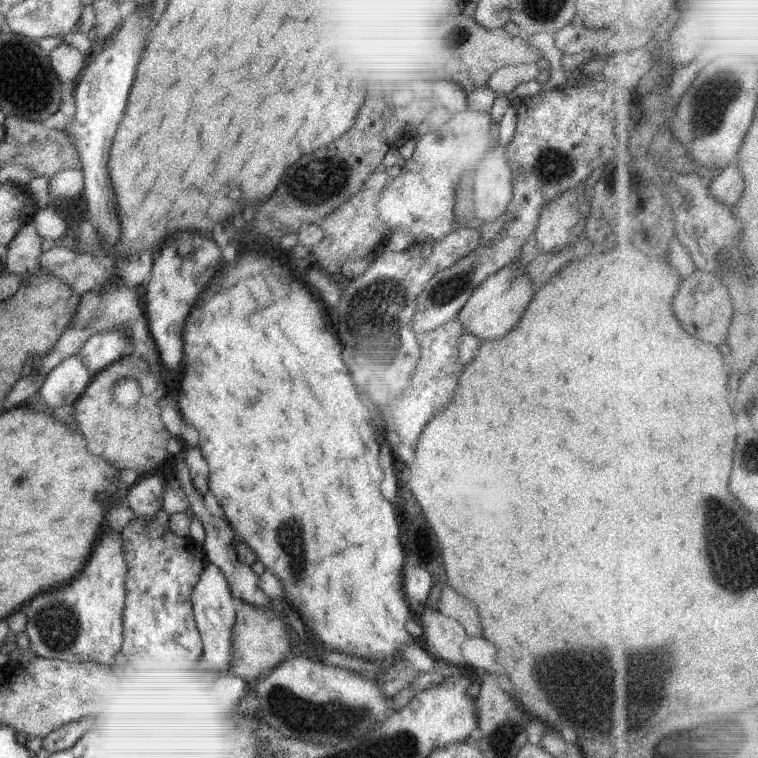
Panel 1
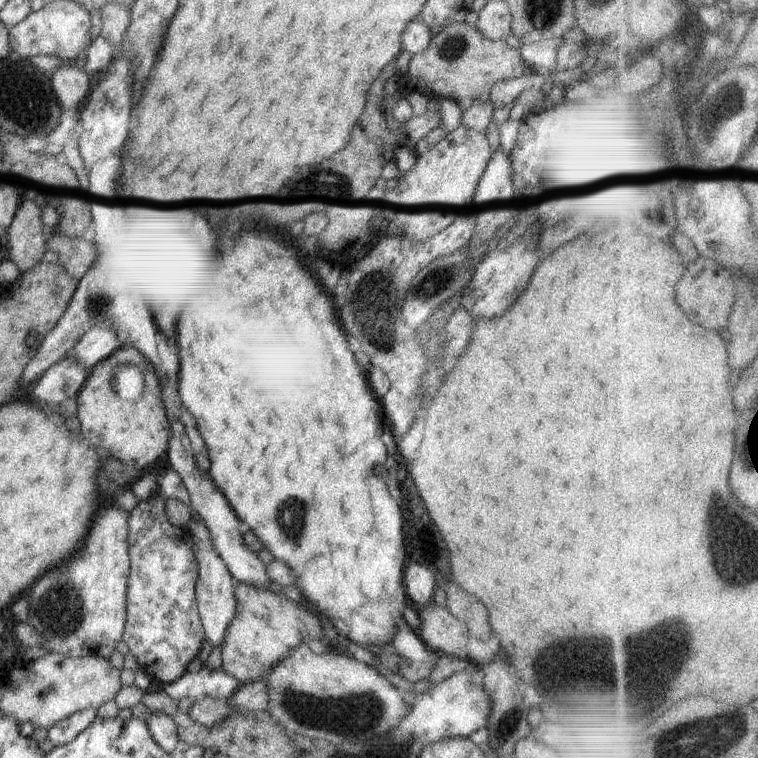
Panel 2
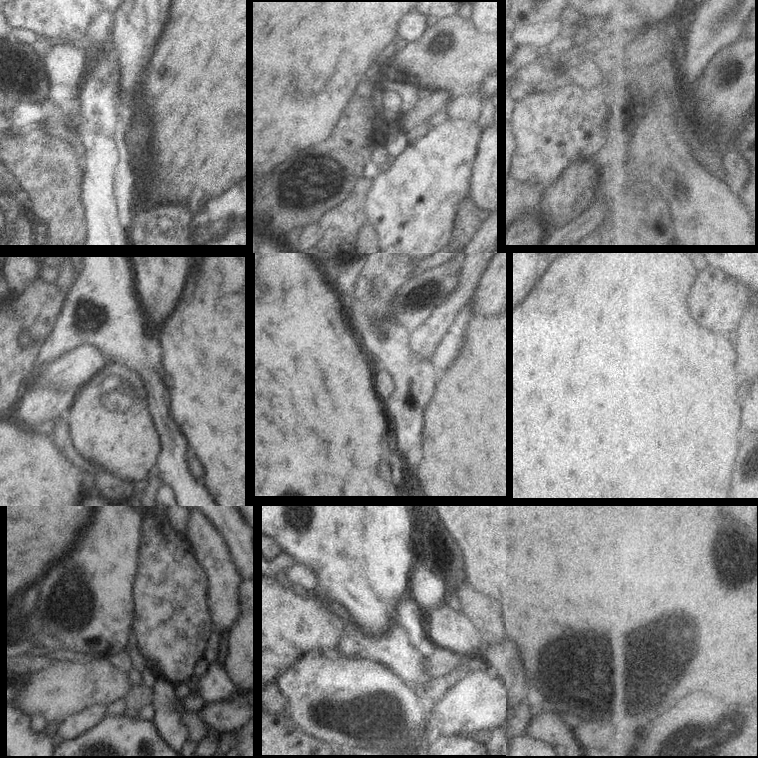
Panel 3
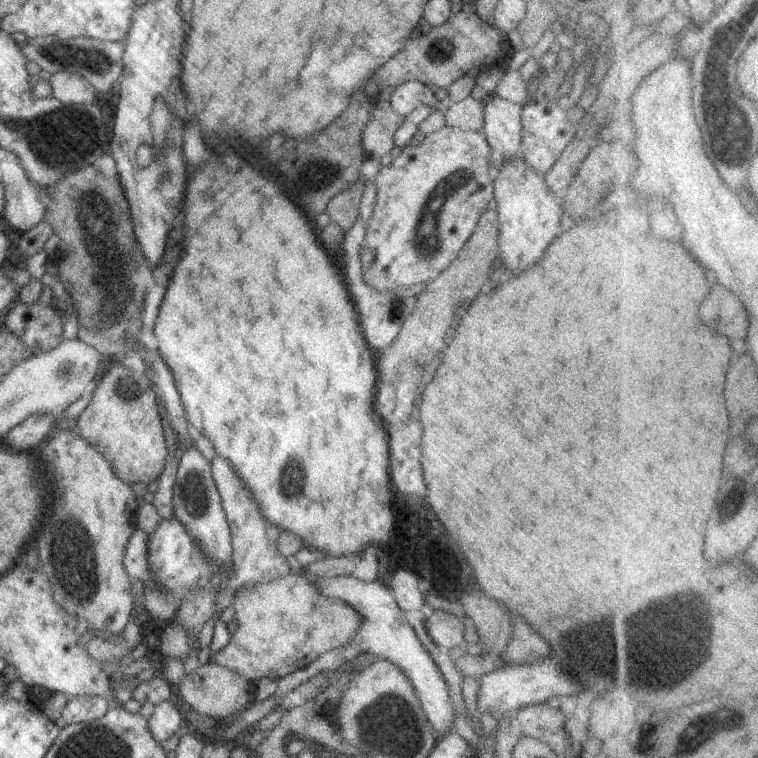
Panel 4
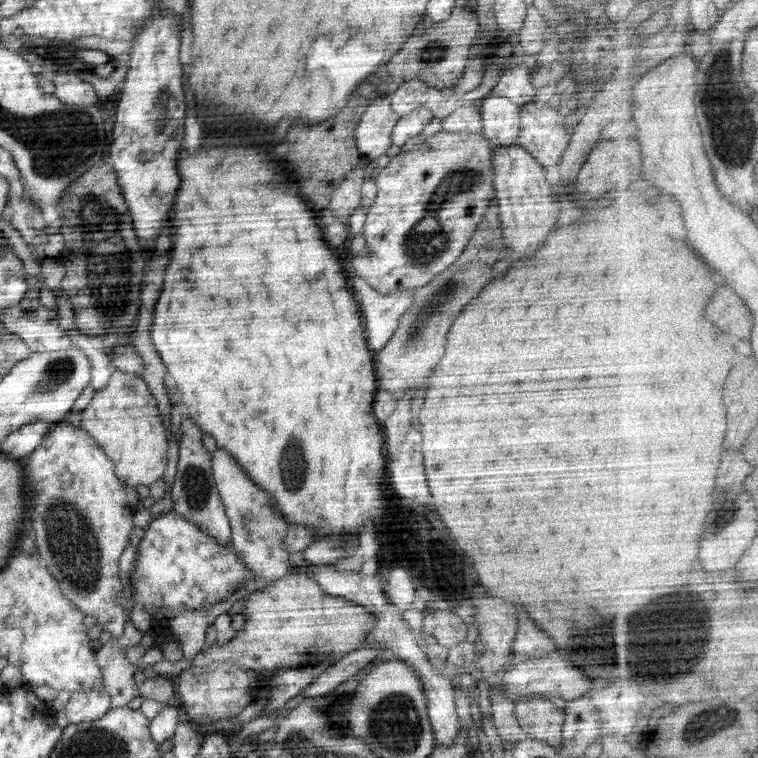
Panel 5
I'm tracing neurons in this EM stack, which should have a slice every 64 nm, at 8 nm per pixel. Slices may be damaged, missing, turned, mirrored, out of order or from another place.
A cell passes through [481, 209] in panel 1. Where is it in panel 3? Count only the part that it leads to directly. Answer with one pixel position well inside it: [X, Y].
[487, 188]

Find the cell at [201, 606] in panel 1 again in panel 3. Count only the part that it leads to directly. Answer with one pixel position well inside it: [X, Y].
[211, 552]

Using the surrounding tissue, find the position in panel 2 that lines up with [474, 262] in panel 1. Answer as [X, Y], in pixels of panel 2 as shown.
[474, 243]

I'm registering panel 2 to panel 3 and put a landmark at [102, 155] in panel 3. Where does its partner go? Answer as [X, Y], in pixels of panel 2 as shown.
[109, 182]

